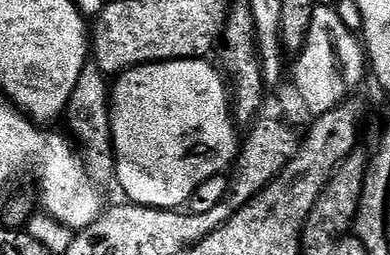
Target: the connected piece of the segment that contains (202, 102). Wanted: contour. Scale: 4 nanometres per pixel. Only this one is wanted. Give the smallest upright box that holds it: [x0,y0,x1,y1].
[110,58,238,211]

